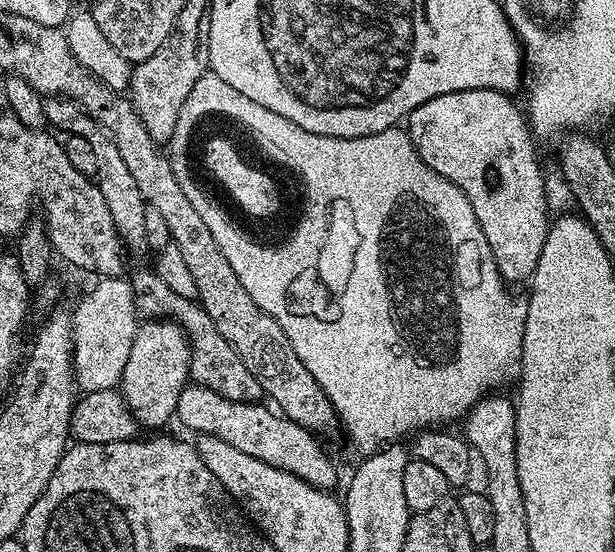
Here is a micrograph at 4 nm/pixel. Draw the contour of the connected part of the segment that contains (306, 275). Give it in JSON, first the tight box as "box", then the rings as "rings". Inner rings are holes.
{"box":[186,74,527,454],"rings":[[[213,74],[199,79],[199,84],[189,90],[186,99],[187,120],[198,120],[195,112],[207,118],[207,108],[239,108],[239,116],[243,116],[242,127],[248,130],[252,137],[263,132],[275,148],[283,148],[287,156],[291,156],[291,165],[298,166],[301,174],[307,174],[307,189],[309,190],[309,207],[307,220],[299,227],[299,236],[287,244],[282,250],[265,250],[255,248],[251,244],[251,272],[245,272],[241,277],[241,286],[249,290],[249,298],[265,310],[285,330],[293,350],[297,350],[297,358],[305,362],[305,370],[317,378],[321,390],[335,407],[336,417],[347,428],[347,436],[353,443],[359,444],[360,453],[370,454],[380,448],[398,441],[399,436],[406,432],[414,433],[420,426],[443,426],[446,420],[462,421],[469,409],[488,395],[492,390],[499,390],[502,384],[507,384],[519,375],[519,363],[523,357],[523,331],[527,317],[527,305],[522,299],[514,300],[507,293],[508,285],[497,270],[497,262],[493,258],[493,250],[485,238],[485,230],[481,230],[481,222],[477,222],[477,214],[473,214],[473,206],[469,206],[469,198],[449,178],[437,174],[419,157],[419,151],[413,146],[410,136],[402,127],[386,128],[384,132],[369,134],[361,138],[333,138],[313,134],[297,126],[297,122],[289,122],[289,118],[281,118],[281,114],[273,114],[273,110],[265,110],[265,106],[257,106],[245,94],[237,94],[229,82],[221,82]]]}

